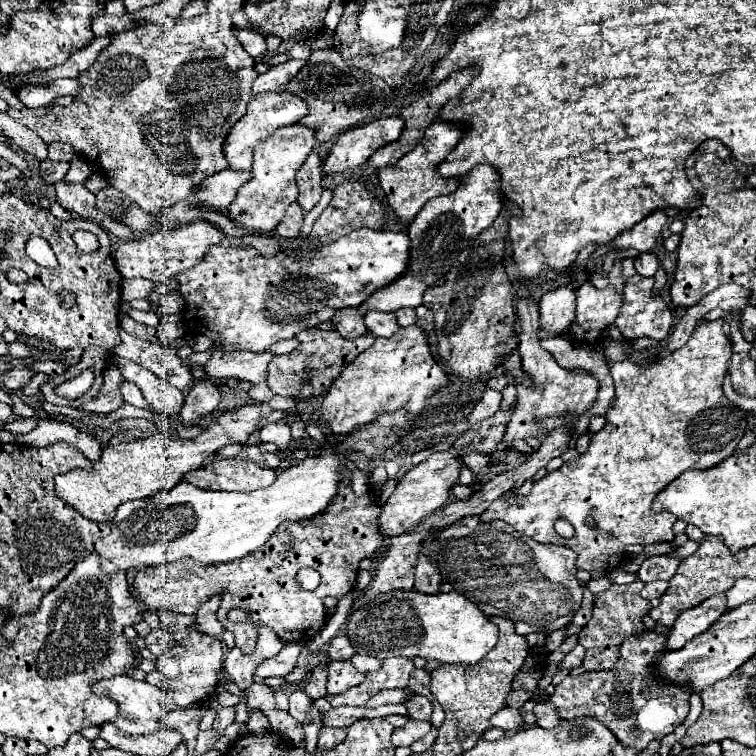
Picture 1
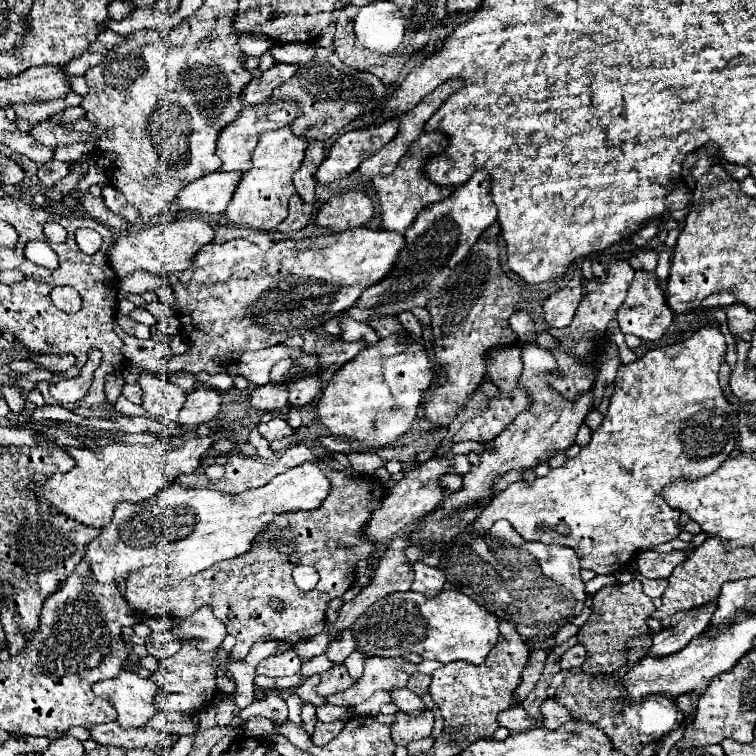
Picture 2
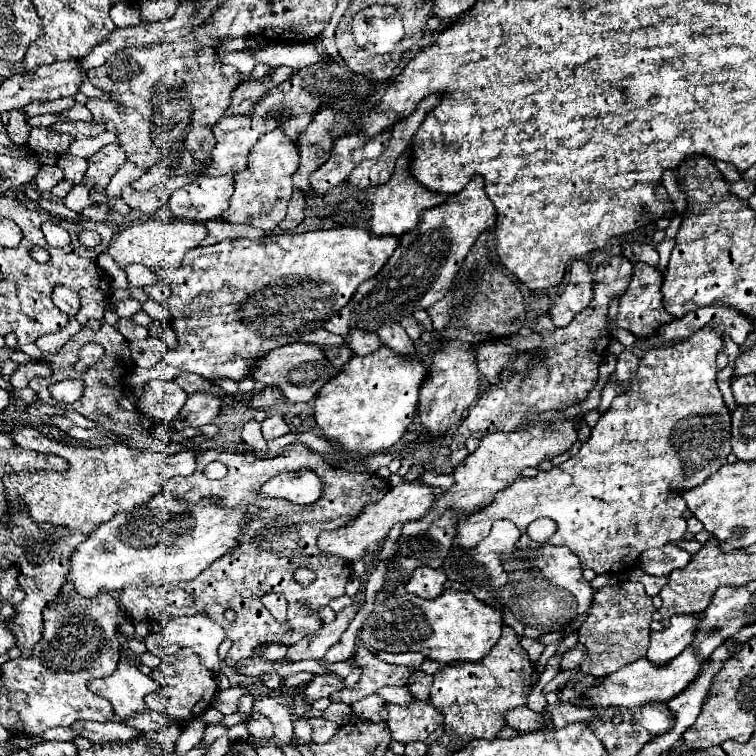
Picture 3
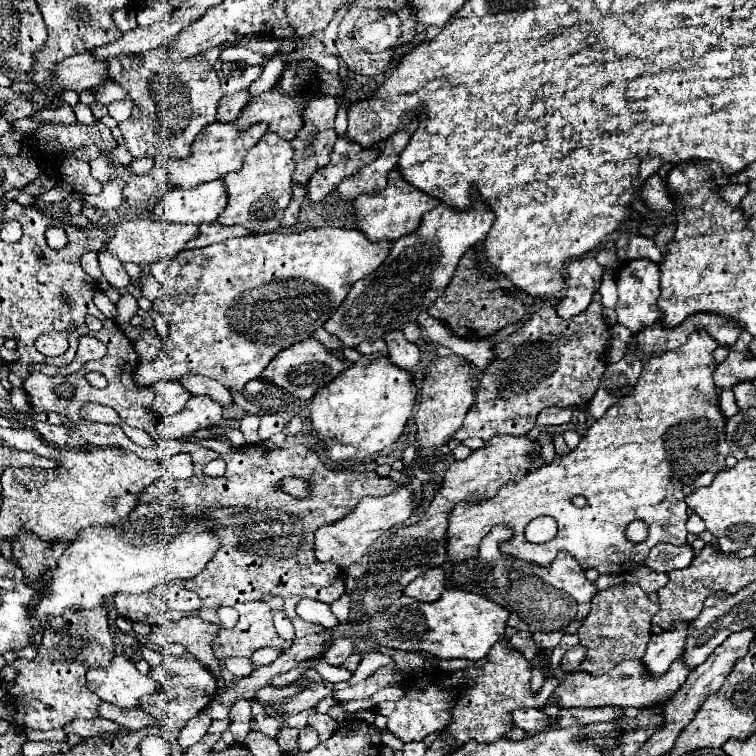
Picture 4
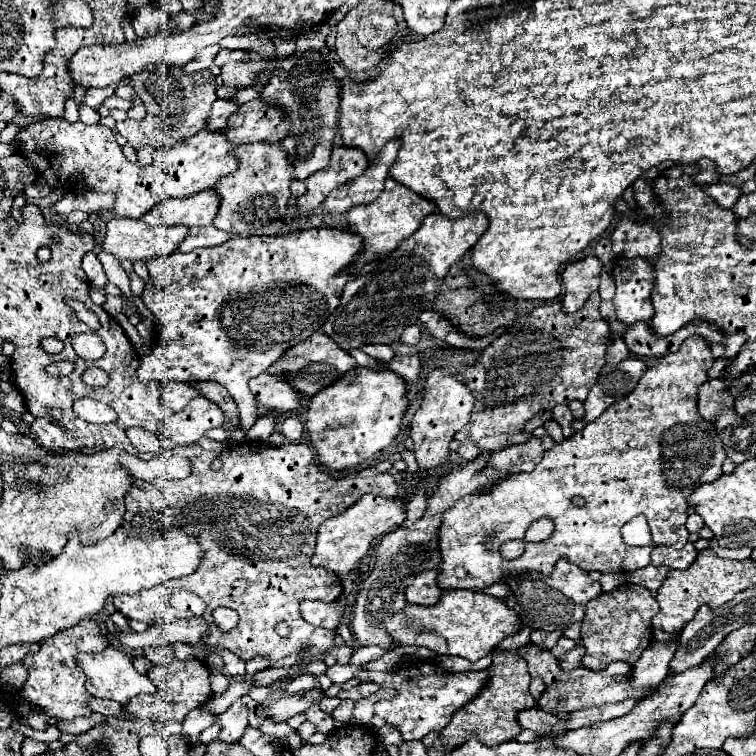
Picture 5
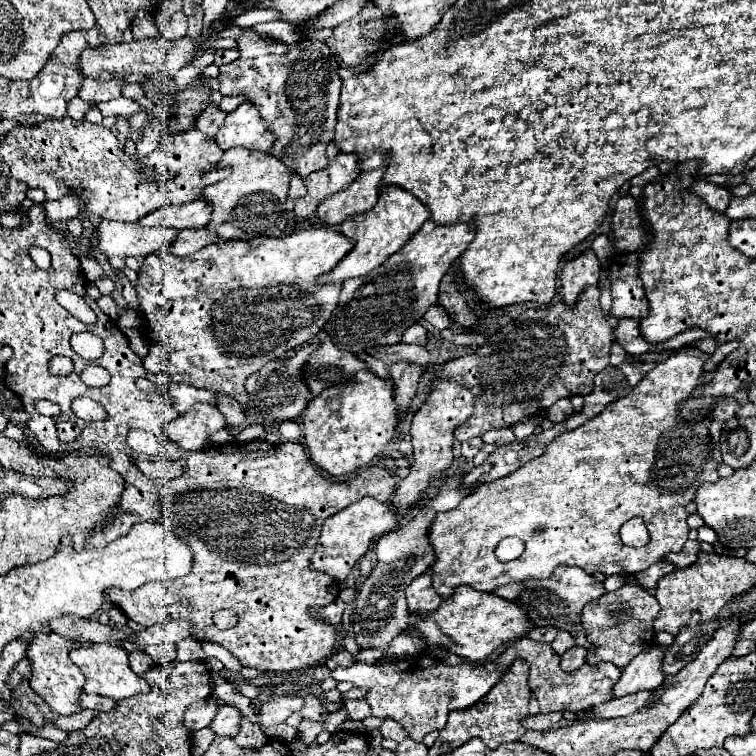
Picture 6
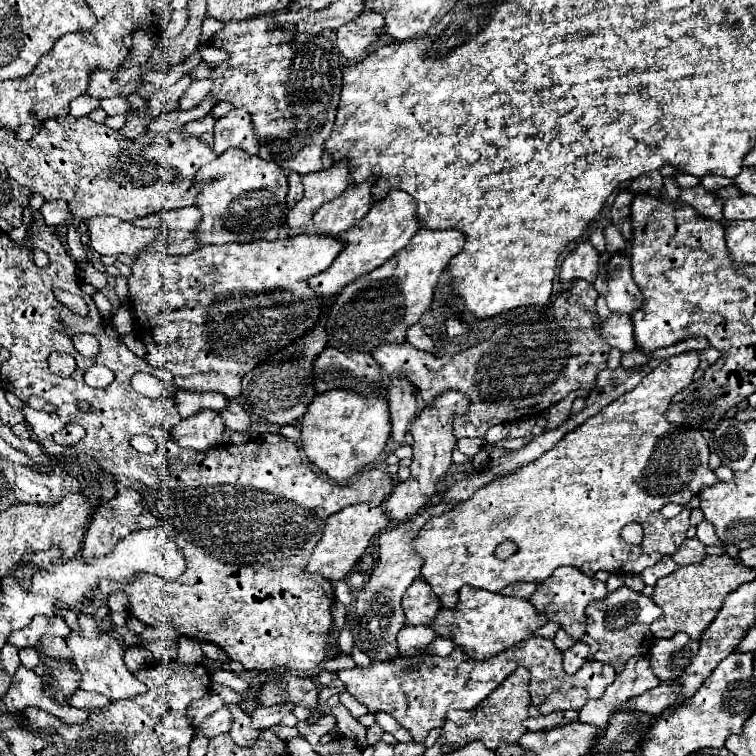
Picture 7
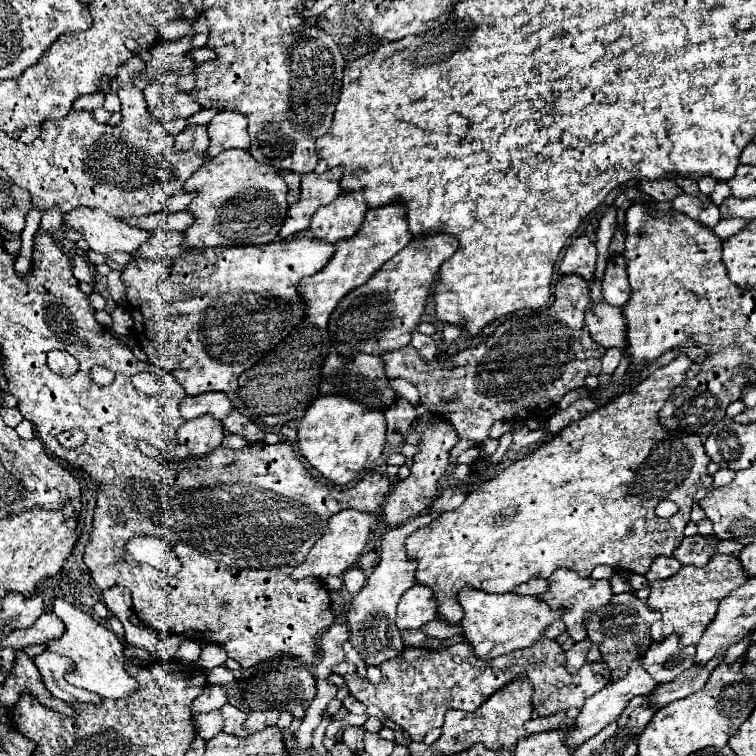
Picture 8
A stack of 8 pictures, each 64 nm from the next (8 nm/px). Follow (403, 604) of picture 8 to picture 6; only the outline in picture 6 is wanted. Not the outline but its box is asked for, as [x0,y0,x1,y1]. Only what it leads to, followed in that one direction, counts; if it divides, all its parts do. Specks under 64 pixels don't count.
[406,574,442,616]

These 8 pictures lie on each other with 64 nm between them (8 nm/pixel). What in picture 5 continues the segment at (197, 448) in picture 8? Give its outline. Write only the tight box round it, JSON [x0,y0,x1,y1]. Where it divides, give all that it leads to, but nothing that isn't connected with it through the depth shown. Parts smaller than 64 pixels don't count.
[158,396,224,444]

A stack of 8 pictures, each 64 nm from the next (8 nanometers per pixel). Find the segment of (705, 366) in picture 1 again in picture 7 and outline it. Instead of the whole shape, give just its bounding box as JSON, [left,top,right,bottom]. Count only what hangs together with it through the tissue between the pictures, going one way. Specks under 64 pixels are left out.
[412,352,718,608]

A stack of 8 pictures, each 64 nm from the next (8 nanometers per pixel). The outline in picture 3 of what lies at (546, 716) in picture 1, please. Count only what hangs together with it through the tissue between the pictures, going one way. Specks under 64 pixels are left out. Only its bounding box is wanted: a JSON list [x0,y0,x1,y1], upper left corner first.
[546,704,596,728]

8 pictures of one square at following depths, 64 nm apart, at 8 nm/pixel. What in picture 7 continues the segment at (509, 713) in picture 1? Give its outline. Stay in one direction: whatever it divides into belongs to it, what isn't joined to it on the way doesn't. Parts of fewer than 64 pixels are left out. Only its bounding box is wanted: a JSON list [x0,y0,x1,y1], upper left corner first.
[524,712,564,732]

